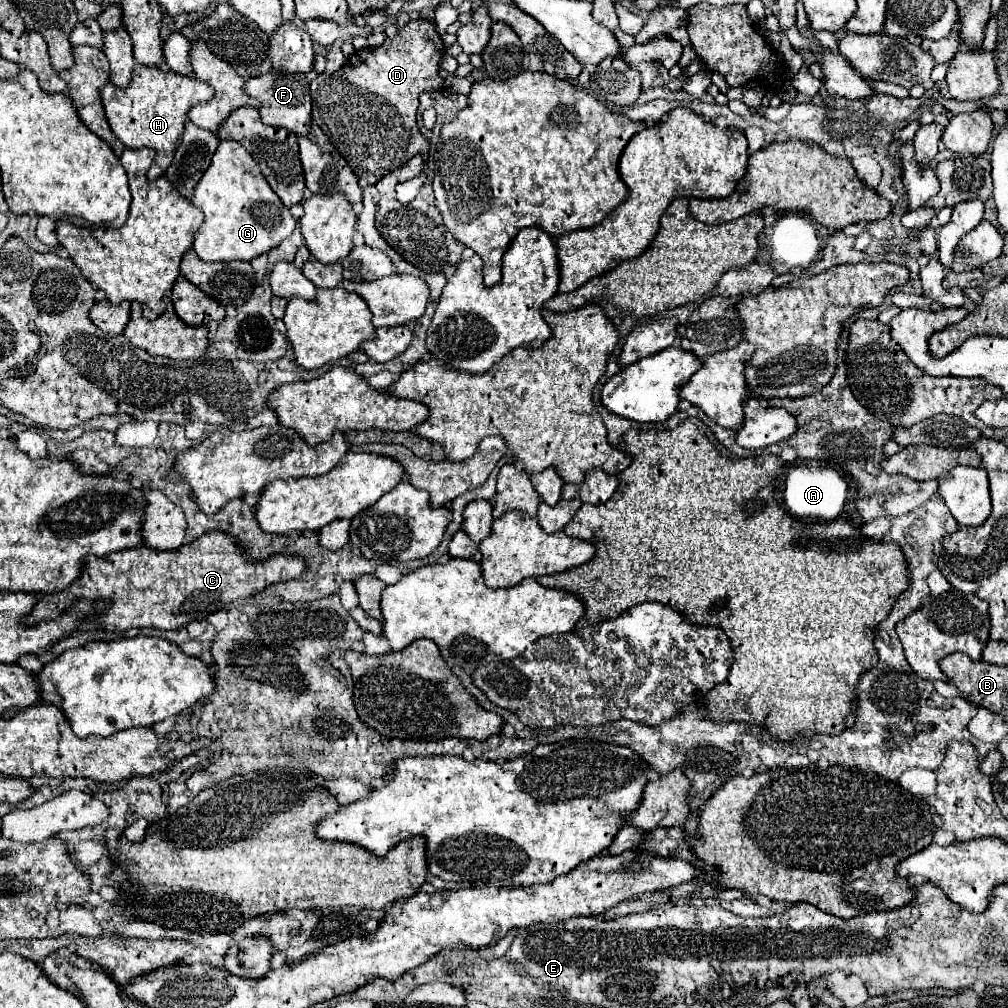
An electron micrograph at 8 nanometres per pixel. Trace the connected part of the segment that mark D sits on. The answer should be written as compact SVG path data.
M417 19L399 29L393 39L385 39L383 45L355 51L339 71L319 73L311 79L309 87L313 99L313 121L323 129L343 159L353 167L353 173L359 179L365 179L369 185L375 185L383 175L399 169L419 153L427 157L429 143L417 129L415 113L419 95L423 91L437 91L444 87L444 79L439 77L439 63L443 57L441 53L445 53L445 47L439 33L435 31L435 23Z

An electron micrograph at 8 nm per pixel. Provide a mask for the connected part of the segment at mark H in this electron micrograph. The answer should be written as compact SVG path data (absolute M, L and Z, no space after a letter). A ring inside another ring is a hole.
M135 65L133 75L131 75L131 83L127 87L121 89L121 87L107 83L99 89L99 95L103 101L111 131L125 147L131 147L131 149L151 147L151 149L155 149L157 155L153 159L151 169L147 171L147 179L157 179L157 177L165 175L167 167L171 165L175 147L183 135L187 111L193 105L211 99L213 91L211 91L211 85L207 85L195 77L179 75L173 71L159 69L159 67Z

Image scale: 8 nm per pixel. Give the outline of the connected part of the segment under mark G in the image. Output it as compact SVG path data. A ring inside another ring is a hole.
M219 141L219 147L209 167L201 175L199 183L195 185L191 203L205 213L205 221L201 223L193 241L193 249L203 261L235 261L235 259L251 261L271 251L273 247L277 247L283 239L287 239L293 233L297 223L289 213L289 209L281 203L281 199L269 187L269 183L257 169L257 163L251 159L251 155L239 143L233 143L233 141Z

